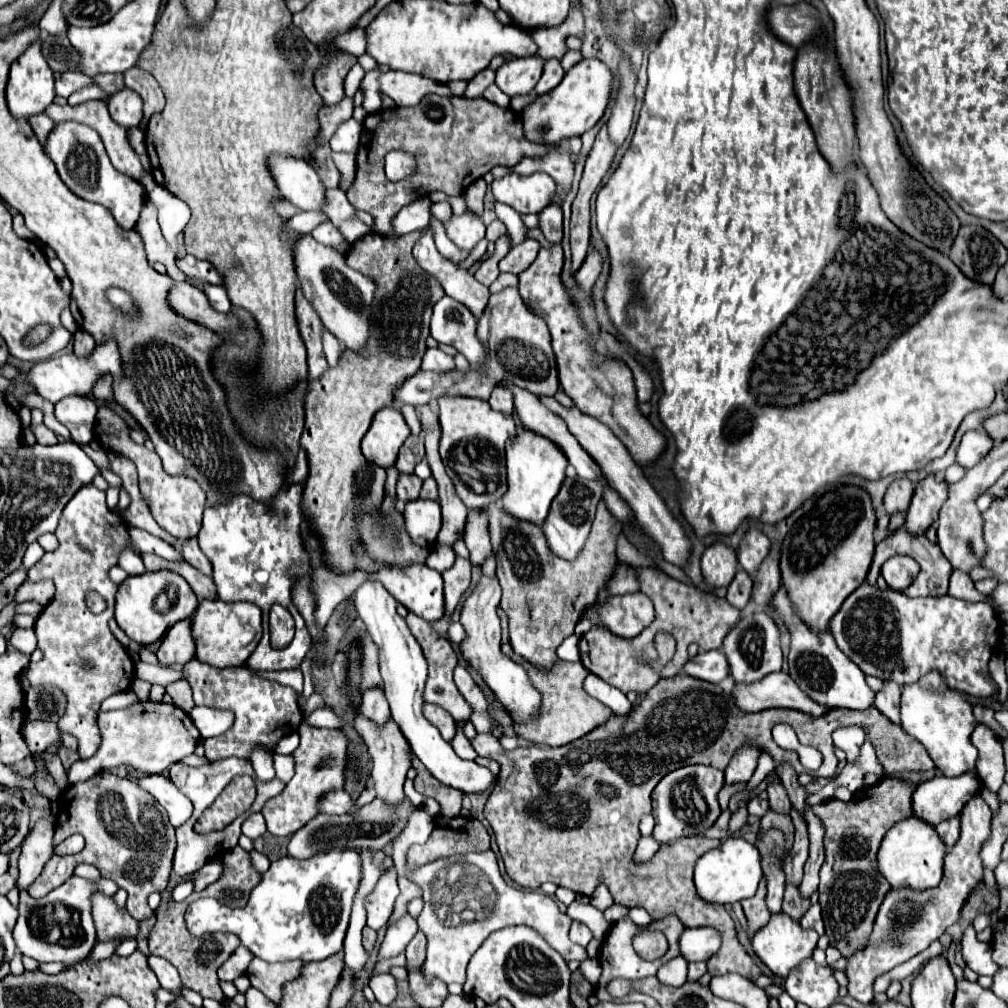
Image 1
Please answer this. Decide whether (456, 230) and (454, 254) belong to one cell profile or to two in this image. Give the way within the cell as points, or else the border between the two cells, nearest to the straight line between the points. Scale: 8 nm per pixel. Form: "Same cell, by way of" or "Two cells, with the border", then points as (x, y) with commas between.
Two cells, with the border (443, 223), (447, 236), (460, 249), (462, 249), (462, 251), (470, 251)

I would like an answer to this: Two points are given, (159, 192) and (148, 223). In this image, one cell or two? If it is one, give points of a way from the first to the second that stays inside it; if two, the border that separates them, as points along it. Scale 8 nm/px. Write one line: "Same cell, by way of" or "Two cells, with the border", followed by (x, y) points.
Two cells, with the border (147, 196), (152, 199), (154, 207), (158, 210), (159, 224), (168, 244), (174, 248)

